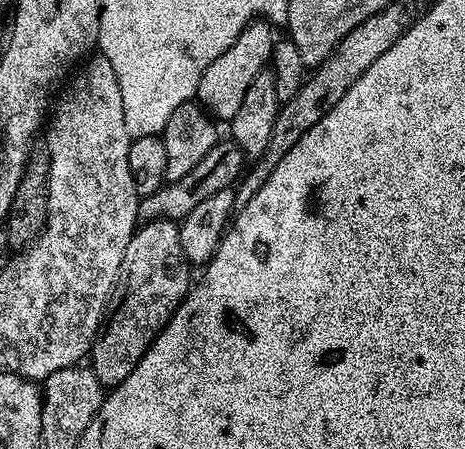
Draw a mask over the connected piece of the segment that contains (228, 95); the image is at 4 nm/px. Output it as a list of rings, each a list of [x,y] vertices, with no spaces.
[[[256,19],[242,29],[241,35],[234,40],[232,47],[209,63],[209,67],[199,75],[196,98],[207,112],[216,120],[227,123],[237,115],[243,96],[249,91],[253,79],[266,68],[274,49],[275,35],[272,24],[265,19]]]

